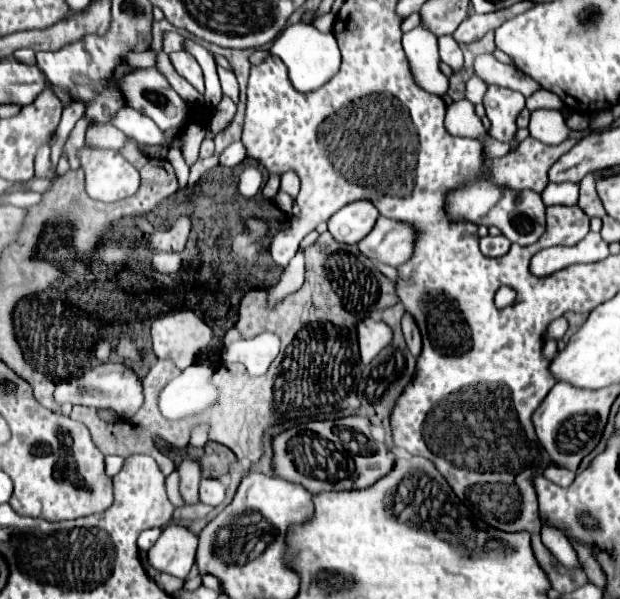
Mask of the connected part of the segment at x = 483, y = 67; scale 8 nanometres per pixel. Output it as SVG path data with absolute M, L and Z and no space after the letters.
M491 53L477 55L477 59L475 59L475 73L479 77L483 77L489 85L515 89L515 91L523 93L525 97L531 97L537 89L541 89L541 85L535 79L531 79L525 73L521 73L521 69L517 69L515 65L499 63Z

